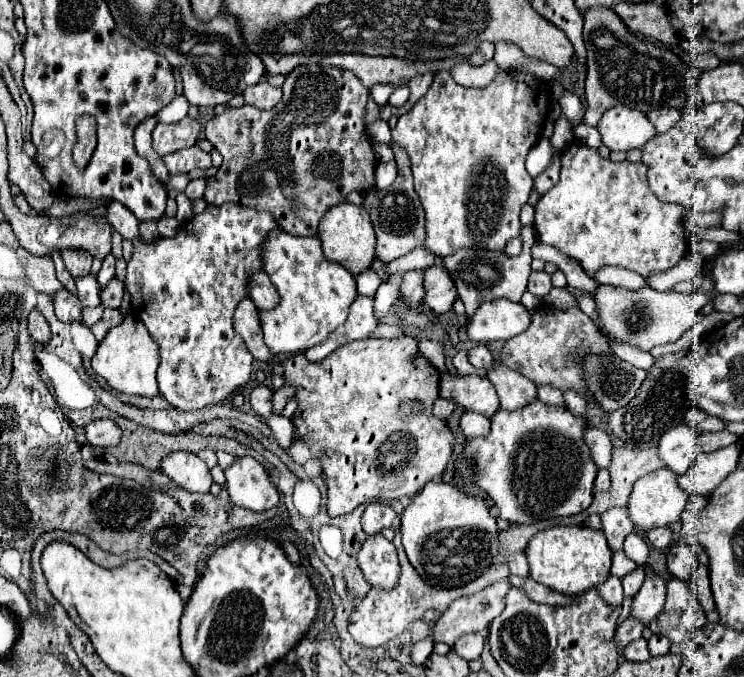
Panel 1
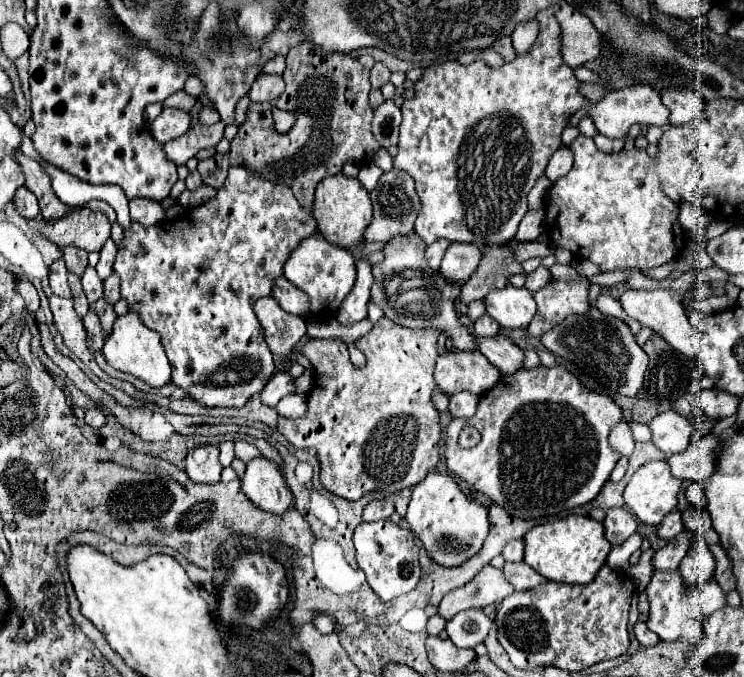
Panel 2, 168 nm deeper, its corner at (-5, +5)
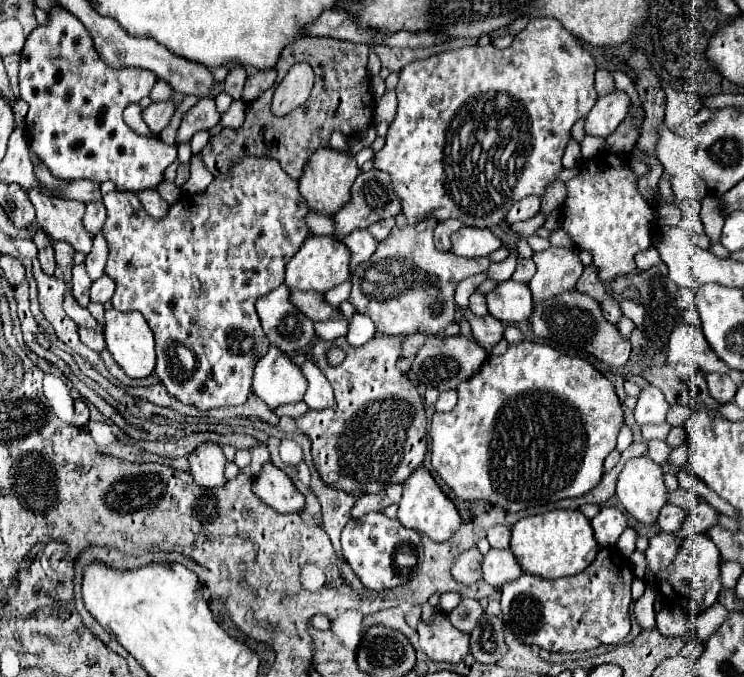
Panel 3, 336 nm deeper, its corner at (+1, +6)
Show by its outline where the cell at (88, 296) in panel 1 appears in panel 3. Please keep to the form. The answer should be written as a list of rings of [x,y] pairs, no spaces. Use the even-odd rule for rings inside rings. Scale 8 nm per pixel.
[[[84,264],[74,266],[74,268],[72,268],[72,294],[74,294],[74,298],[78,300],[78,304],[80,304],[82,308],[86,308],[88,302],[90,302],[90,298],[88,298],[90,284],[92,284],[92,280],[88,278],[86,266],[84,266]]]

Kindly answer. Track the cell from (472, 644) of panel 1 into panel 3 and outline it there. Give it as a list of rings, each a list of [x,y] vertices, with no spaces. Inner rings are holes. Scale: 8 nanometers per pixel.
[[[464,598],[448,616],[450,616],[452,624],[454,624],[458,630],[470,634],[470,632],[474,630],[474,626],[476,626],[478,618],[482,616],[482,606],[480,606],[478,600]]]

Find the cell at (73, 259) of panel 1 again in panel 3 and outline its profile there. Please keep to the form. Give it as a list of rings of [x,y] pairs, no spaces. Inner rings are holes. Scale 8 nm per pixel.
[[[54,242],[54,252],[56,252],[56,264],[62,270],[64,282],[70,282],[72,266],[74,266],[74,262],[72,262],[72,256],[74,256],[72,246],[66,244],[66,242]]]

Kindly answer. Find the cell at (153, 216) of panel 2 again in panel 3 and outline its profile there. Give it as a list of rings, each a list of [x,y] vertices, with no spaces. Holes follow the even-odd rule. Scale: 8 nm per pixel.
[[[142,190],[142,192],[138,192],[138,196],[140,196],[142,204],[144,204],[144,210],[152,218],[162,218],[170,210],[170,204],[156,190]]]

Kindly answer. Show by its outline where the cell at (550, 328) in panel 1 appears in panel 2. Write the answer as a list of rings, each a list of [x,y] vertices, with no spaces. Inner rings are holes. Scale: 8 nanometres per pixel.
[[[552,279],[542,291],[534,293],[538,303],[536,317],[528,325],[528,335],[532,339],[540,339],[544,331],[552,329],[556,323],[562,323],[568,315],[584,315],[588,311],[588,283],[586,279],[580,283],[566,283]],[[544,289],[550,289],[544,293]]]

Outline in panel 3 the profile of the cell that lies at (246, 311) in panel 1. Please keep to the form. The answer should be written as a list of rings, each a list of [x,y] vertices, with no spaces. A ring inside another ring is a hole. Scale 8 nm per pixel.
[[[286,284],[262,296],[256,302],[256,310],[270,344],[278,346],[282,352],[296,352],[314,340],[314,322],[290,302]]]

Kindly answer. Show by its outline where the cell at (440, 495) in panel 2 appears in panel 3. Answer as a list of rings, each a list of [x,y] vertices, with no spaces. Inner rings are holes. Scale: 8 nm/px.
[[[426,468],[414,470],[410,478],[404,482],[404,494],[398,502],[398,520],[406,528],[414,528],[420,534],[430,536],[434,542],[444,542],[450,540],[452,534],[458,530],[458,526],[464,522],[456,510],[456,506],[444,496],[440,486],[434,482],[430,472]]]

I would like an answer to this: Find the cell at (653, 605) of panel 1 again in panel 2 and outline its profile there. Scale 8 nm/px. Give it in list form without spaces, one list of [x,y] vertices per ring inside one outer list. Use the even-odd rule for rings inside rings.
[[[682,531],[672,543],[668,543],[666,547],[662,547],[660,551],[656,551],[656,555],[652,557],[652,567],[654,571],[660,571],[660,573],[668,573],[668,571],[676,571],[686,549],[688,549],[688,543],[694,535],[690,531]]]

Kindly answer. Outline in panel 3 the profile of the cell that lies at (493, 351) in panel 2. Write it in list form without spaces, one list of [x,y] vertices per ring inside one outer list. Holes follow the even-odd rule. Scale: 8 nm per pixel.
[[[469,308],[464,310],[464,315],[466,320],[470,322],[470,326],[472,326],[472,334],[474,334],[476,342],[478,342],[482,348],[486,348],[488,352],[490,352],[490,348],[492,348],[496,342],[502,340],[502,336],[504,336],[504,324],[502,324],[500,320],[496,320],[494,316],[486,314],[486,316],[478,318],[476,314],[472,314],[472,310]]]

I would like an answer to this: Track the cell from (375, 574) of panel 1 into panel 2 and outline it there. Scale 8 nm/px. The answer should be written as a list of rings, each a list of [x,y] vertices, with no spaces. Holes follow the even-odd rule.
[[[392,521],[360,523],[354,531],[354,547],[358,565],[366,573],[368,585],[382,601],[392,601],[416,587],[420,579],[418,549],[414,545],[414,535],[408,529],[394,525]]]

